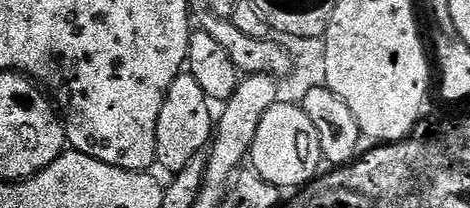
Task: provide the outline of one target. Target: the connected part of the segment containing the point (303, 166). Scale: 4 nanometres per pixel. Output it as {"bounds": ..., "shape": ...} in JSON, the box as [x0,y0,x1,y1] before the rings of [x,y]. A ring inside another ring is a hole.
{"bounds":[251,101,323,189],"shape":[[[279,101],[263,113],[251,152],[252,170],[258,171],[271,185],[282,189],[300,189],[316,180],[323,167],[319,133],[311,125],[311,117],[296,102]]]}

